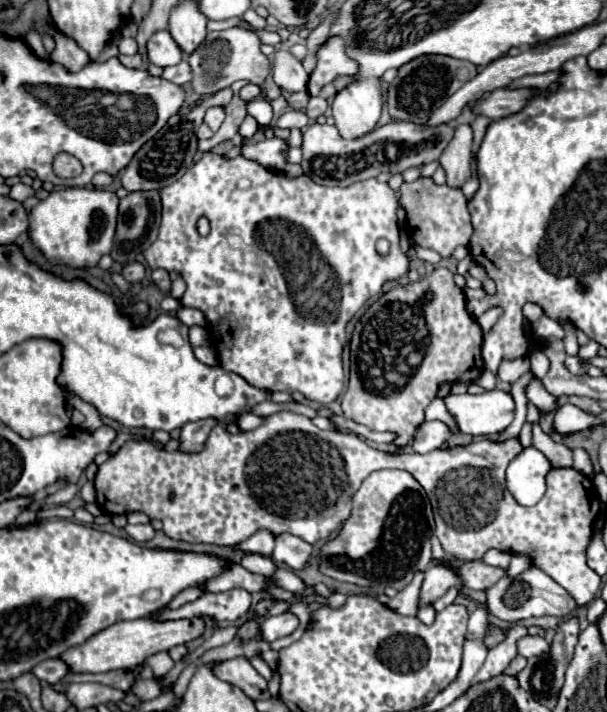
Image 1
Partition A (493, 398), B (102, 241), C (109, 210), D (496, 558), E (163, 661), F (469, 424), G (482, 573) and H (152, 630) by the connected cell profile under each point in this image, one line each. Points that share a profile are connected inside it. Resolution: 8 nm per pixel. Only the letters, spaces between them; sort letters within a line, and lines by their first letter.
A F
B C
D
E
G
H

